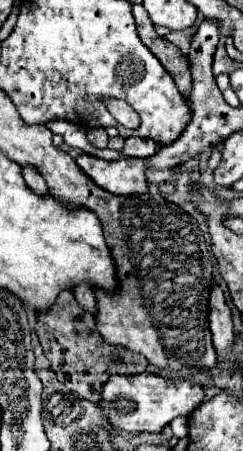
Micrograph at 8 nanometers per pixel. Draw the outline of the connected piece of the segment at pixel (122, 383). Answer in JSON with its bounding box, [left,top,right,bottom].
[99,374,205,434]

